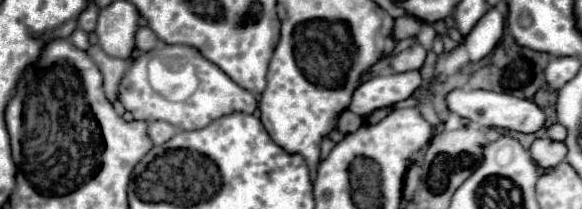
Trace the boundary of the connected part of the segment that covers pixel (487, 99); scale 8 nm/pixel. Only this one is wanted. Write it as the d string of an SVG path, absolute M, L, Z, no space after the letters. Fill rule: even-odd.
M451 90L445 100L451 112L485 128L505 128L511 132L537 132L539 128L545 126L545 112L537 104L525 98L515 98L511 94L491 90Z

